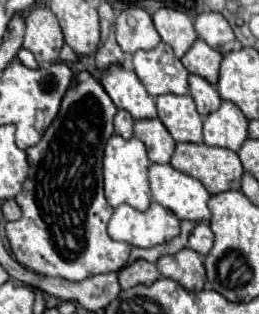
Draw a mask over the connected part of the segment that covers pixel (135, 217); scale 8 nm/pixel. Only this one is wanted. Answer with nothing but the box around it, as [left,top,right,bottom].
[109,202,179,248]

